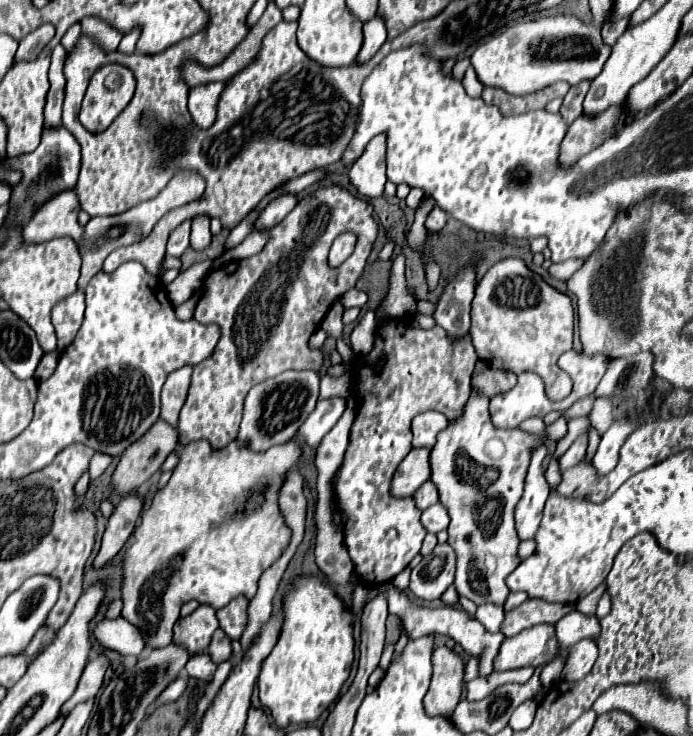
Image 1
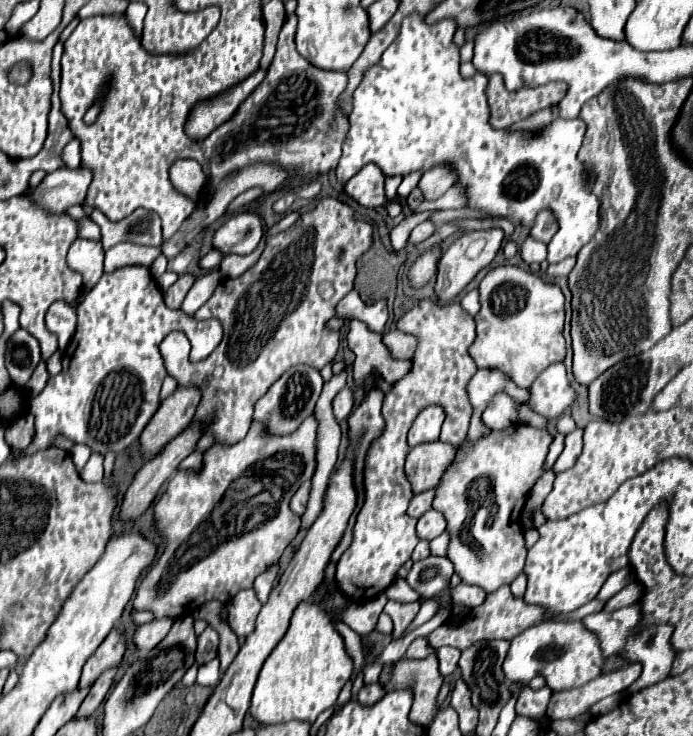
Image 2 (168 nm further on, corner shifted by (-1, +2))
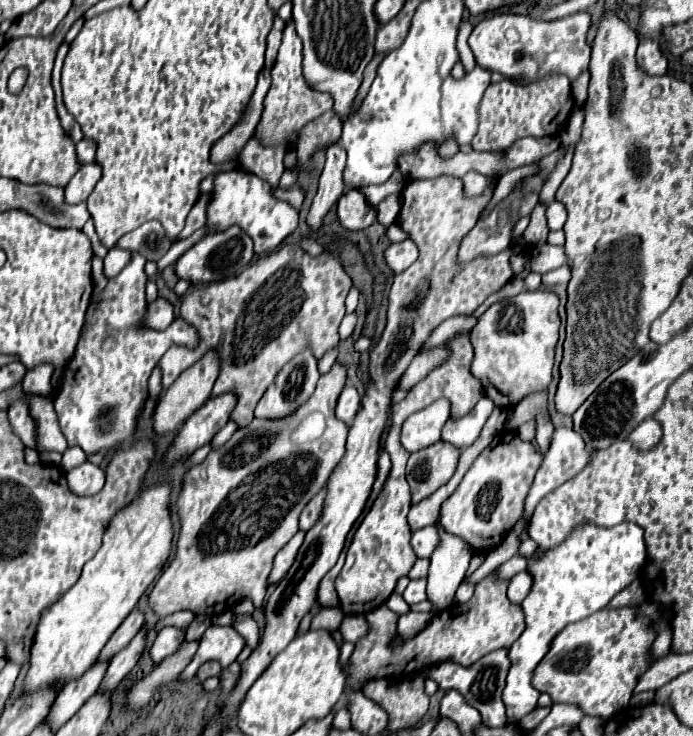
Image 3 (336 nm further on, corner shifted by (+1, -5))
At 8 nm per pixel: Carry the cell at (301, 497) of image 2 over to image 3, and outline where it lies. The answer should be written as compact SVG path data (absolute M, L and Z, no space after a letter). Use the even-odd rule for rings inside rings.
M321 490L317 496L313 496L307 502L307 506L301 512L301 520L299 520L301 530L309 530L317 522L319 514L321 514L321 508L323 508L323 498L325 498L325 490Z

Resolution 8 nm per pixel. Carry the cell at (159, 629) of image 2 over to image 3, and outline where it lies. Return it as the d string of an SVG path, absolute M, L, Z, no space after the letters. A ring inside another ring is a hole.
M165 626L163 630L159 630L153 646L151 646L151 660L157 664L163 658L167 658L169 654L173 654L177 650L177 646L185 640L185 632L175 628L175 626Z

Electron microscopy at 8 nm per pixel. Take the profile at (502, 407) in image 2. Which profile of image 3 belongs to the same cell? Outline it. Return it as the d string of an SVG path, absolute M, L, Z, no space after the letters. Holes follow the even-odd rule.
M483 396L467 416L463 416L459 420L449 420L443 426L443 436L441 438L445 442L457 446L457 448L471 446L477 440L479 432L483 430L483 426L487 422L487 418L491 416L493 408L495 408L493 400Z

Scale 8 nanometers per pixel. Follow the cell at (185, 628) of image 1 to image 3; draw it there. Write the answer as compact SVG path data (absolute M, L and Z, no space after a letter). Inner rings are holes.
M209 660L209 662L205 662L205 664L203 664L203 666L197 670L197 678L199 678L201 682L205 682L209 676L219 676L219 672L221 672L219 662Z

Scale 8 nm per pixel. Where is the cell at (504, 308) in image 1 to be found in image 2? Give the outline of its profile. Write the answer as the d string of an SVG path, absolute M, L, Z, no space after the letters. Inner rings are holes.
M497 267L489 271L487 277L481 281L479 293L481 293L481 311L475 315L477 339L469 349L469 355L475 359L479 369L497 369L507 377L511 375L517 387L529 389L541 371L565 359L565 339L563 339L565 297L557 285L545 283L537 275L523 271L519 267Z

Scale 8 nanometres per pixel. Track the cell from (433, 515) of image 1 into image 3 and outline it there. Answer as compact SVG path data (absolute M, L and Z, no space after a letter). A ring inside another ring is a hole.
M425 526L421 530L415 530L411 538L411 546L419 558L429 558L437 542L439 542L439 534L435 526Z

